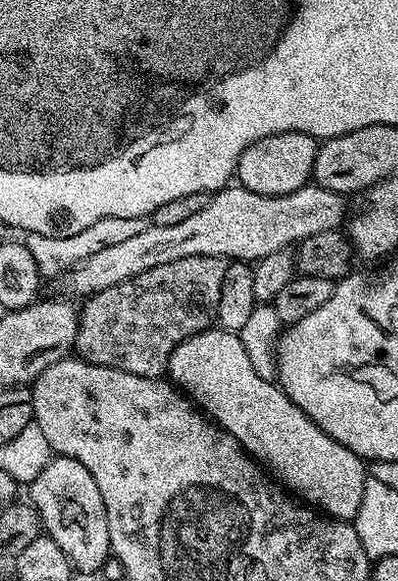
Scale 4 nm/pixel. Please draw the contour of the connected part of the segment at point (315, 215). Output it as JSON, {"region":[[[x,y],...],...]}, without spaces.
{"region":[[[315,183],[304,185],[290,195],[258,195],[243,187],[232,188],[225,187],[211,194],[202,211],[197,211],[194,215],[190,215],[190,219],[185,219],[174,227],[158,227],[150,223],[146,231],[140,232],[139,235],[134,235],[111,247],[102,247],[102,251],[96,251],[94,255],[82,259],[73,269],[67,269],[65,273],[60,274],[58,284],[64,292],[61,294],[72,299],[77,299],[76,297],[87,299],[98,291],[106,291],[106,287],[114,287],[126,279],[134,279],[134,275],[142,275],[142,271],[150,271],[150,267],[162,267],[162,263],[174,263],[174,259],[186,259],[194,255],[255,263],[266,255],[295,246],[310,235],[318,235],[327,229],[339,230],[346,217],[345,198]]]}

